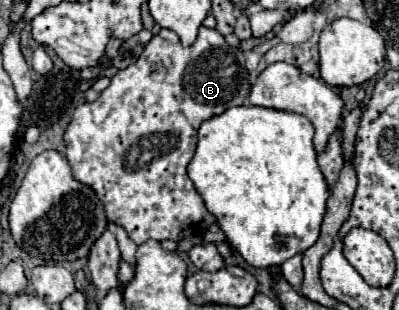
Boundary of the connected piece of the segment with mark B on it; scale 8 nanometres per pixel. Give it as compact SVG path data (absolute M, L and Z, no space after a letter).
M200 27L192 47L182 47L174 31L162 29L144 45L136 63L120 69L112 77L110 85L96 101L76 107L64 133L66 159L72 167L72 175L96 191L106 217L122 225L136 245L142 245L148 239L180 241L188 235L202 235L216 219L206 211L186 175L186 165L192 161L196 149L198 127L202 121L222 115L230 107L244 105L248 93L250 81L244 53L238 47L230 47L216 29Z

